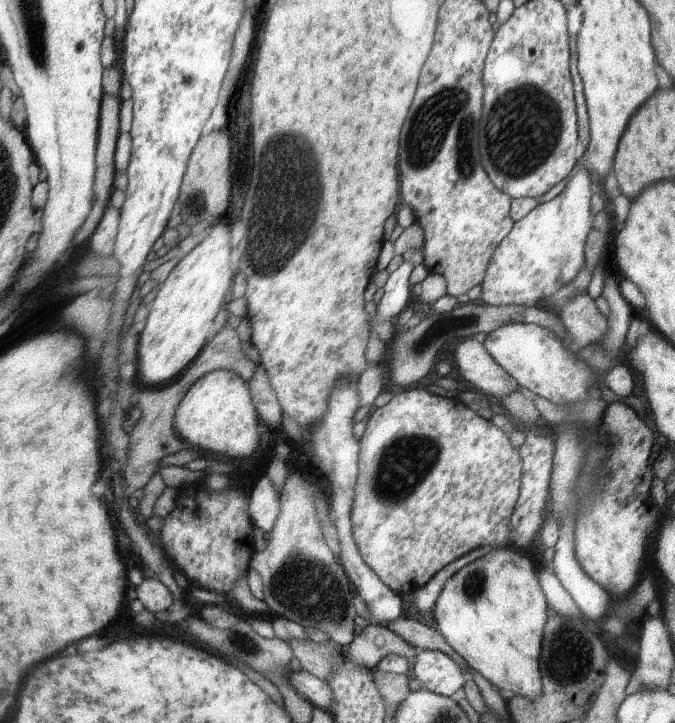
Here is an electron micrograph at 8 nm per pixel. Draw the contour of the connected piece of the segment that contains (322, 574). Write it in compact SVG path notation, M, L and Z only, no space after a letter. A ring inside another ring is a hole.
M290 474L279 496L279 514L274 527L266 536L268 546L262 552L252 556L250 568L256 570L262 578L264 602L274 616L281 616L292 622L301 624L304 628L318 628L328 639L344 646L354 640L354 606L350 596L350 582L346 578L344 568L338 558L326 546L320 522L315 508L316 488L307 481L304 482L298 474Z

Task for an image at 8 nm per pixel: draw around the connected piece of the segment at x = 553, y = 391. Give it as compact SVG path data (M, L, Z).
M507 323L502 327L491 331L484 340L484 346L498 365L502 365L511 376L519 382L519 386L532 391L537 396L546 398L554 403L564 403L571 407L572 403L588 401L588 387L593 384L599 387L596 382L596 376L592 374L590 368L584 362L577 358L576 355L568 354L566 346L558 340L558 336L546 328L541 328L533 323Z

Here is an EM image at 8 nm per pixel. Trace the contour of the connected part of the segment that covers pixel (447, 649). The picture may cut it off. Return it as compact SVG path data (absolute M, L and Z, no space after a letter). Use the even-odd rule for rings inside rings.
M400 616L398 620L392 620L392 622L382 624L382 626L398 634L405 642L410 642L412 646L420 648L421 651L432 649L448 654L448 656L452 657L452 660L455 660L460 665L460 668L466 674L466 667L468 666L466 660L450 646L450 643L444 638L438 628L430 628L430 626L422 624L418 620L405 616Z

